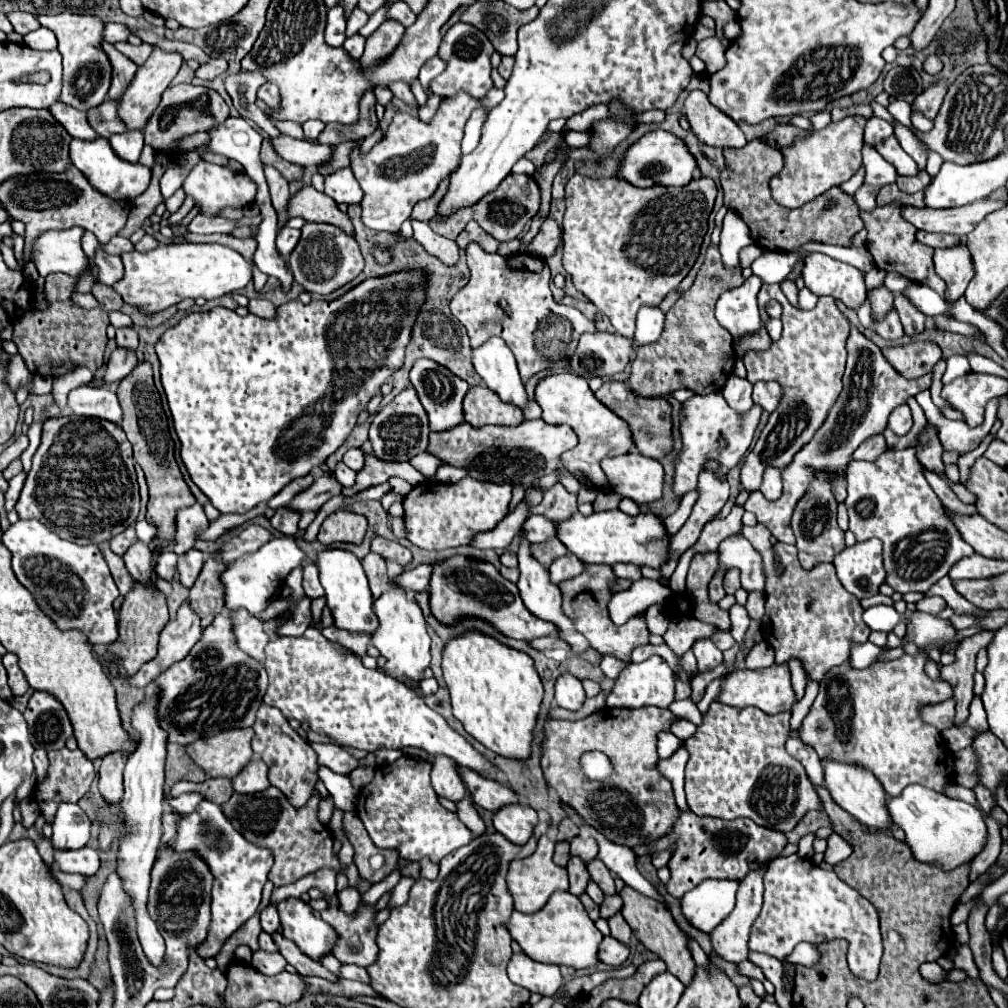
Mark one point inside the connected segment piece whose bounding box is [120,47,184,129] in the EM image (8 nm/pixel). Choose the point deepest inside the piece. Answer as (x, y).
(141, 98)

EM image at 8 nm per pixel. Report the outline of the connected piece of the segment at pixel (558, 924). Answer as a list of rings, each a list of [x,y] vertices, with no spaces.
[[[556,891],[550,901],[536,913],[514,911],[508,921],[508,931],[528,957],[540,963],[568,965],[574,969],[590,969],[600,965],[598,947],[604,935],[598,931],[580,899],[568,891]]]

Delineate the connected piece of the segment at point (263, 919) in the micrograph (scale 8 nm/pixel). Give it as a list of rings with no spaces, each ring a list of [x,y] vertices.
[[[270,903],[260,911],[260,923],[262,931],[274,933],[280,927],[280,915],[278,915],[278,903]]]

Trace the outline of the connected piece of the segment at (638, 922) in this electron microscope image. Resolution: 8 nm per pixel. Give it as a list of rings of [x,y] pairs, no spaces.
[[[624,887],[620,891],[620,897],[624,901],[624,907],[622,907],[622,915],[626,917],[628,925],[634,929],[634,935],[646,945],[646,949],[650,949],[652,953],[660,955],[660,959],[666,961],[668,965],[668,971],[670,973],[676,973],[680,981],[684,981],[684,985],[690,983],[690,977],[694,975],[694,959],[690,955],[690,949],[686,945],[686,935],[684,931],[680,931],[680,927],[676,925],[672,913],[666,909],[666,905],[650,899],[650,897],[644,897],[642,893],[638,893],[636,889],[632,887]]]

